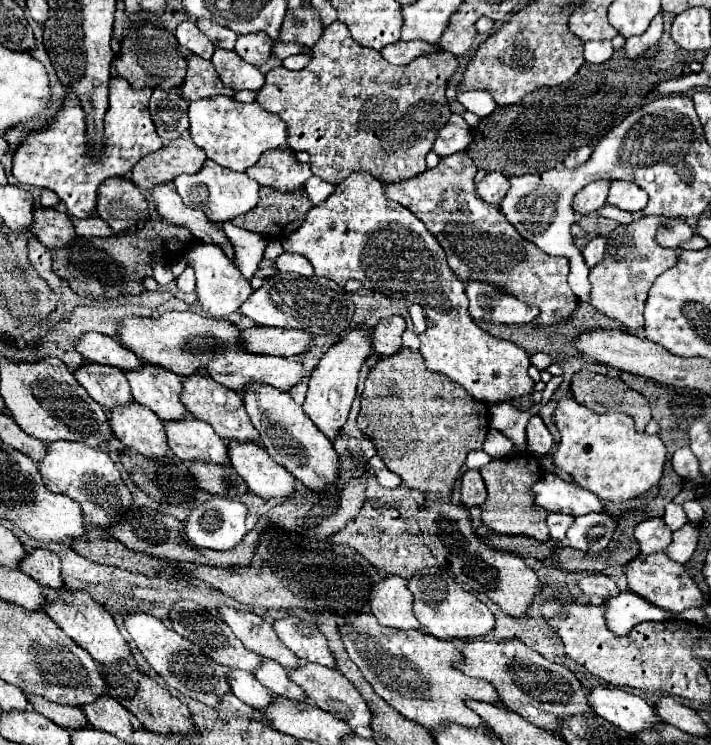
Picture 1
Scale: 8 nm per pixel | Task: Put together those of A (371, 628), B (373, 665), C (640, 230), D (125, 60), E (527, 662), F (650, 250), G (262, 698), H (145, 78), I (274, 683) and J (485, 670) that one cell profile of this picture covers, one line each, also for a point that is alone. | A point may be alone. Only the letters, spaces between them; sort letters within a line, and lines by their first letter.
A B
C F
D H
E J
G
I

